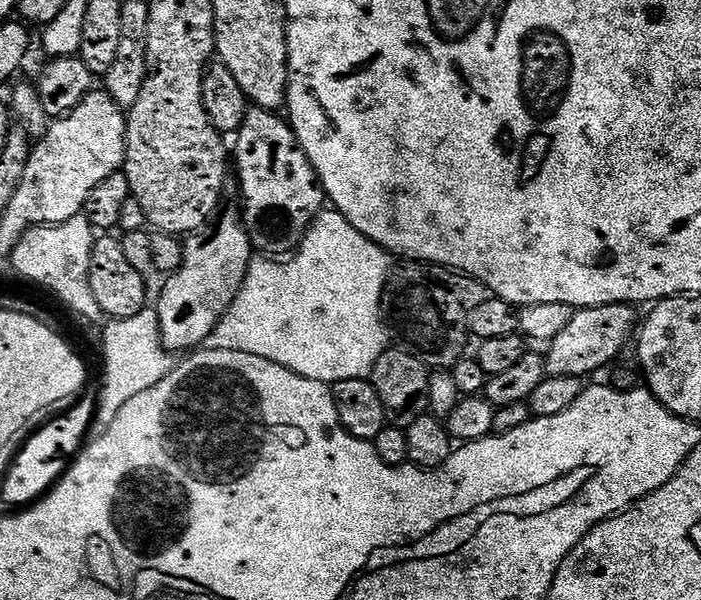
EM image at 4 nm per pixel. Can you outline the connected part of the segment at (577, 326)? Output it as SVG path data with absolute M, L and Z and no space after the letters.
M607 304L597 308L581 308L573 311L570 322L562 326L562 330L547 345L548 352L543 353L544 371L548 376L578 376L587 378L591 372L596 372L599 368L604 368L624 347L633 339L638 328L637 309L630 304Z

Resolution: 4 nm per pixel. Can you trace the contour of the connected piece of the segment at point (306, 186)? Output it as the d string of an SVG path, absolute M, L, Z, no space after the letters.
M258 107L245 111L244 124L234 140L234 172L240 175L239 211L252 247L272 258L287 257L300 247L308 227L325 207L320 180L296 139L293 125L288 125L275 111Z

